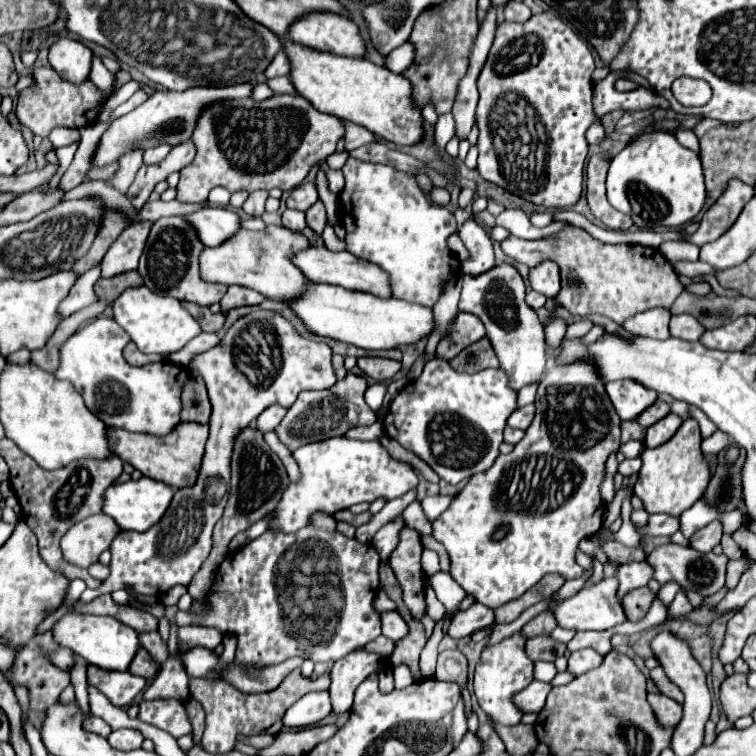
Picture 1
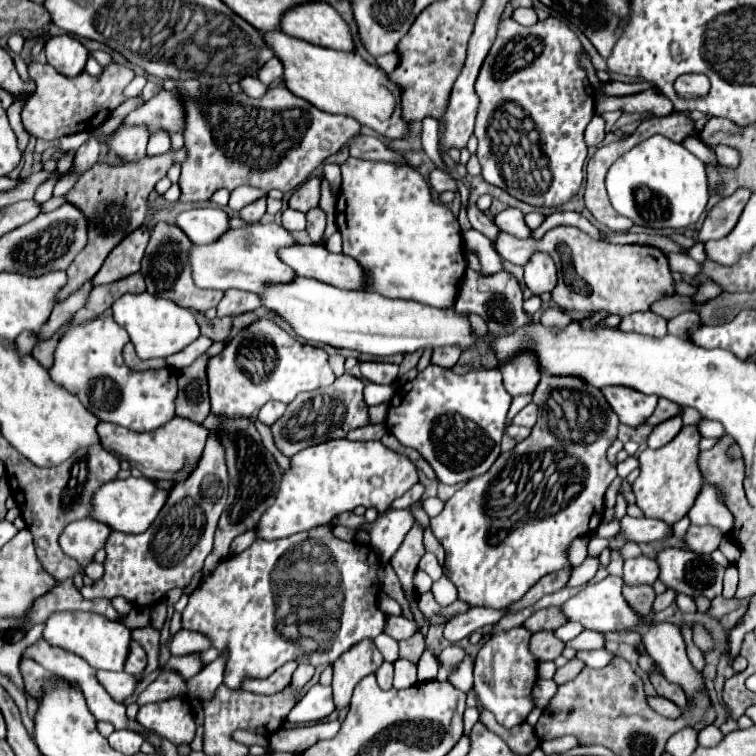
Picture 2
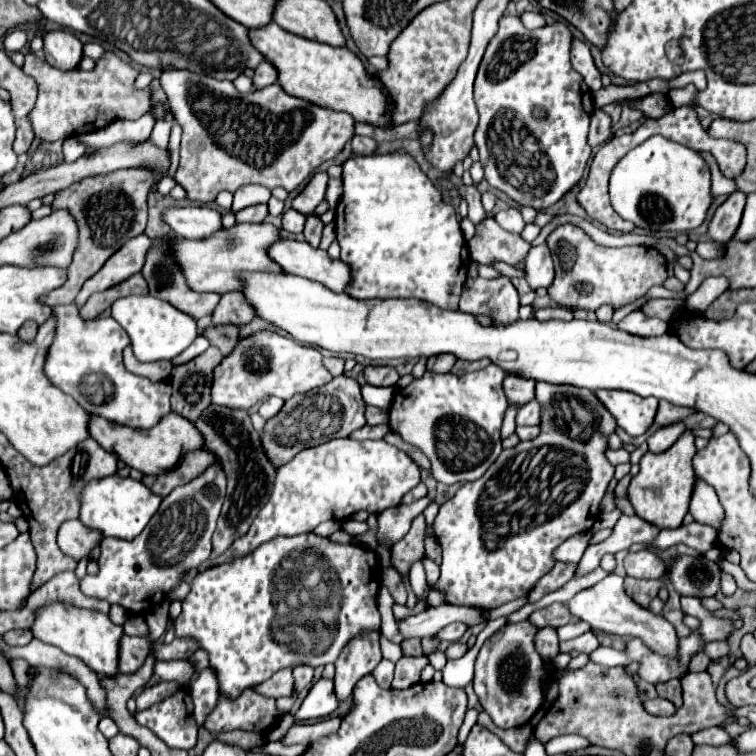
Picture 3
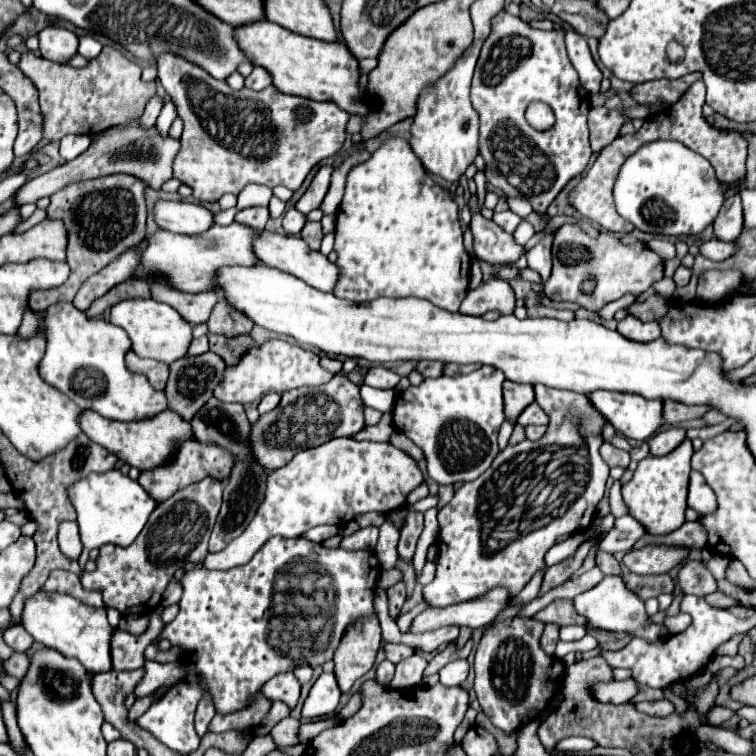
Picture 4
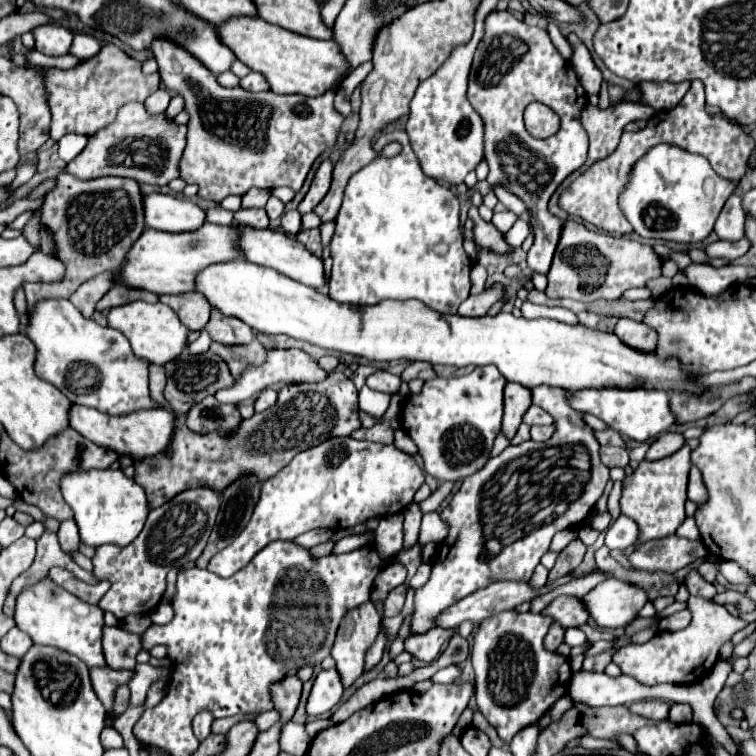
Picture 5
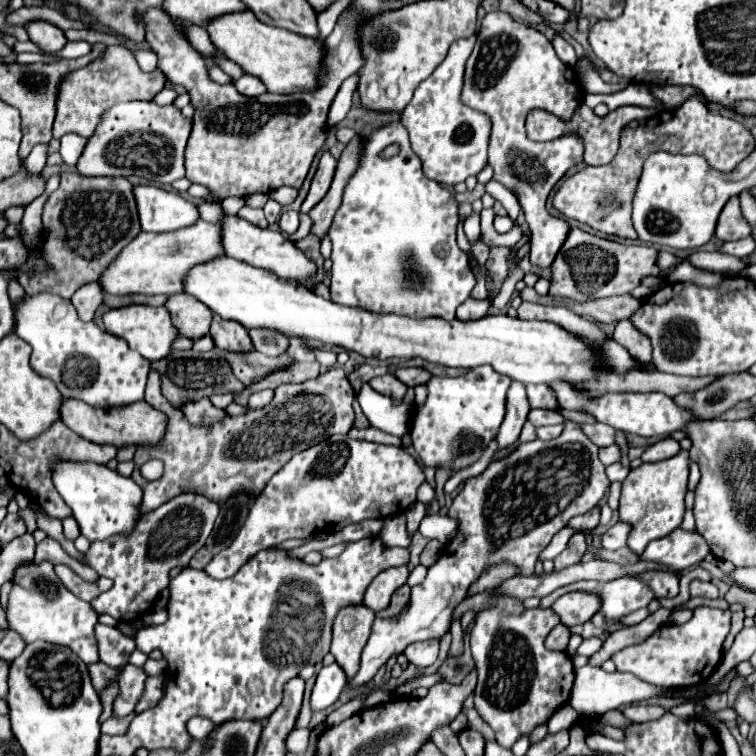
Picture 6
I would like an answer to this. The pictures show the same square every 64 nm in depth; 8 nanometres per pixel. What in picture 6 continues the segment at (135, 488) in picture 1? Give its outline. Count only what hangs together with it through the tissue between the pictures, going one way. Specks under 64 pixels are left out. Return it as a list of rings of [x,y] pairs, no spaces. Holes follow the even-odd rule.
[[[60,460],[52,464],[52,480],[64,502],[72,508],[82,536],[90,542],[108,540],[110,536],[130,536],[140,520],[142,506],[142,488],[134,484],[132,478],[110,470],[100,464],[76,464]]]

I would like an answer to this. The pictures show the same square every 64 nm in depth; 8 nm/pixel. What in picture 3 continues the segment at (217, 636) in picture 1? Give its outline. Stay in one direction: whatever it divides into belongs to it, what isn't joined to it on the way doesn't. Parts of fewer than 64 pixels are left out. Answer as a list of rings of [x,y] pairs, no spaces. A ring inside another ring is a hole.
[[[174,638],[168,646],[154,646],[154,656],[156,660],[188,660],[198,648],[200,644],[192,638]]]

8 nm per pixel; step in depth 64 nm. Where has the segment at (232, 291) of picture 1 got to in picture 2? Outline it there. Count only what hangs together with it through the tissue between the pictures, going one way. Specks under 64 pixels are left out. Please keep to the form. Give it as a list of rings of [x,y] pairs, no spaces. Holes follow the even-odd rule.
[[[226,290],[218,304],[218,316],[236,316],[248,310],[256,310],[262,304],[260,296],[244,290]]]

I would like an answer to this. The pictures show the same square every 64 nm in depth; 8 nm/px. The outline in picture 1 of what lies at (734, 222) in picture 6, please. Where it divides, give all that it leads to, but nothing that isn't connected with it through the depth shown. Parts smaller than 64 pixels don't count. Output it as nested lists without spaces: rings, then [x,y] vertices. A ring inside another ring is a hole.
[[[734,178],[734,180],[728,182],[728,186],[722,194],[724,196],[720,196],[706,210],[706,214],[704,214],[704,218],[702,218],[702,222],[700,222],[700,226],[694,234],[680,232],[686,242],[702,246],[706,242],[712,242],[712,240],[720,238],[736,222],[742,208],[750,202],[750,198],[754,196],[754,188]]]

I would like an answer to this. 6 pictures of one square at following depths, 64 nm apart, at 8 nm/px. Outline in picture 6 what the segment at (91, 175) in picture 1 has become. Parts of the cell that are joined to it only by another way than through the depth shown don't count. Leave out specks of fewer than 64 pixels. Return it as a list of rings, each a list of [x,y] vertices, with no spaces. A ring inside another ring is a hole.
[[[64,174],[62,190],[56,190],[44,204],[42,254],[56,268],[52,276],[20,276],[28,296],[50,292],[70,298],[80,286],[98,280],[116,260],[122,248],[140,234],[140,218],[134,186],[126,178],[82,178]]]

